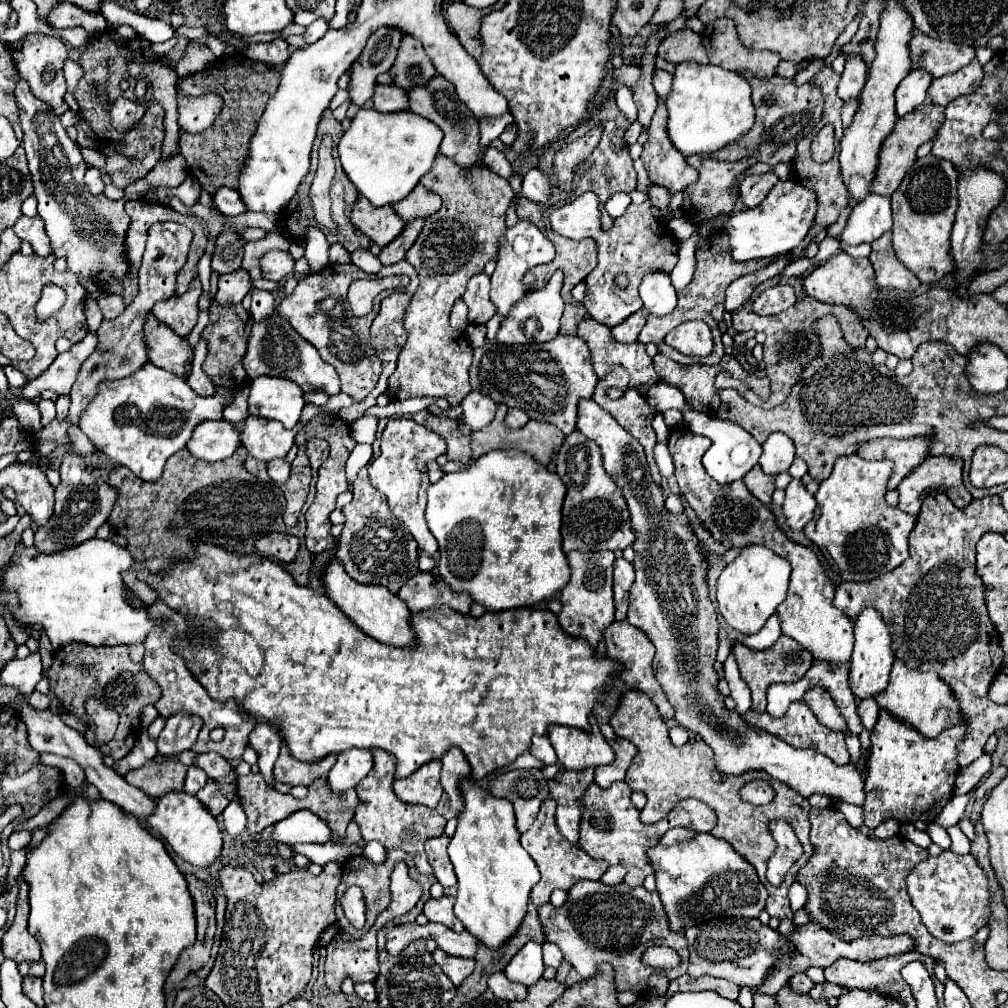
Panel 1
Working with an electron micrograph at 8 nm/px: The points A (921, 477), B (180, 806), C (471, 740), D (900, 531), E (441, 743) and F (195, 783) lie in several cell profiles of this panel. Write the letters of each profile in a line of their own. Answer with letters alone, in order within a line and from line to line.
A
B
C E
D
F

